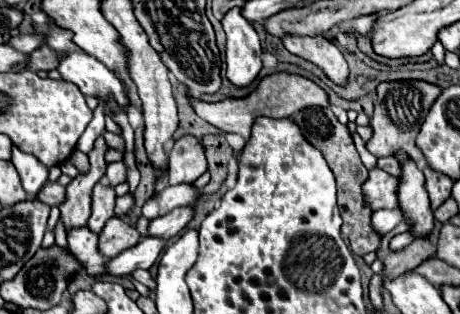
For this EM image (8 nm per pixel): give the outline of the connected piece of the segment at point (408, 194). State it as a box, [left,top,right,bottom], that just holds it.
[395,155,433,237]

